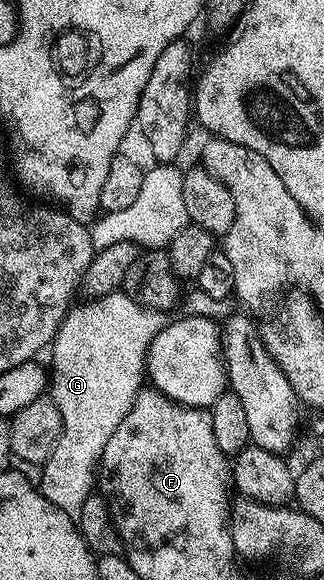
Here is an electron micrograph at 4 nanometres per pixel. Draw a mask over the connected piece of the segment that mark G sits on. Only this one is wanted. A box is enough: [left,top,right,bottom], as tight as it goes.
[38,296,165,517]

